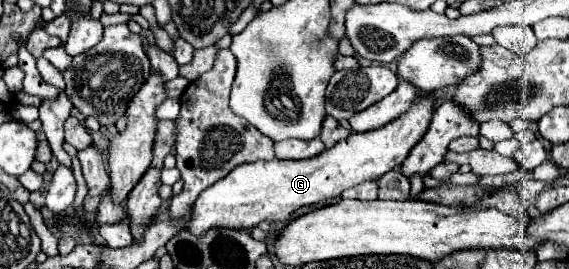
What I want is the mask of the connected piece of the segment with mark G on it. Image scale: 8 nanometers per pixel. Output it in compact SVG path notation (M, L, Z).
M421 97L405 115L401 115L401 119L367 133L351 133L347 139L341 139L335 147L319 153L317 157L301 161L271 159L237 165L227 177L207 187L197 197L189 217L175 219L173 223L197 237L205 235L213 227L251 231L263 221L287 223L297 209L333 203L345 189L351 189L363 181L379 179L393 167L401 165L411 147L425 135L431 115L433 99Z

